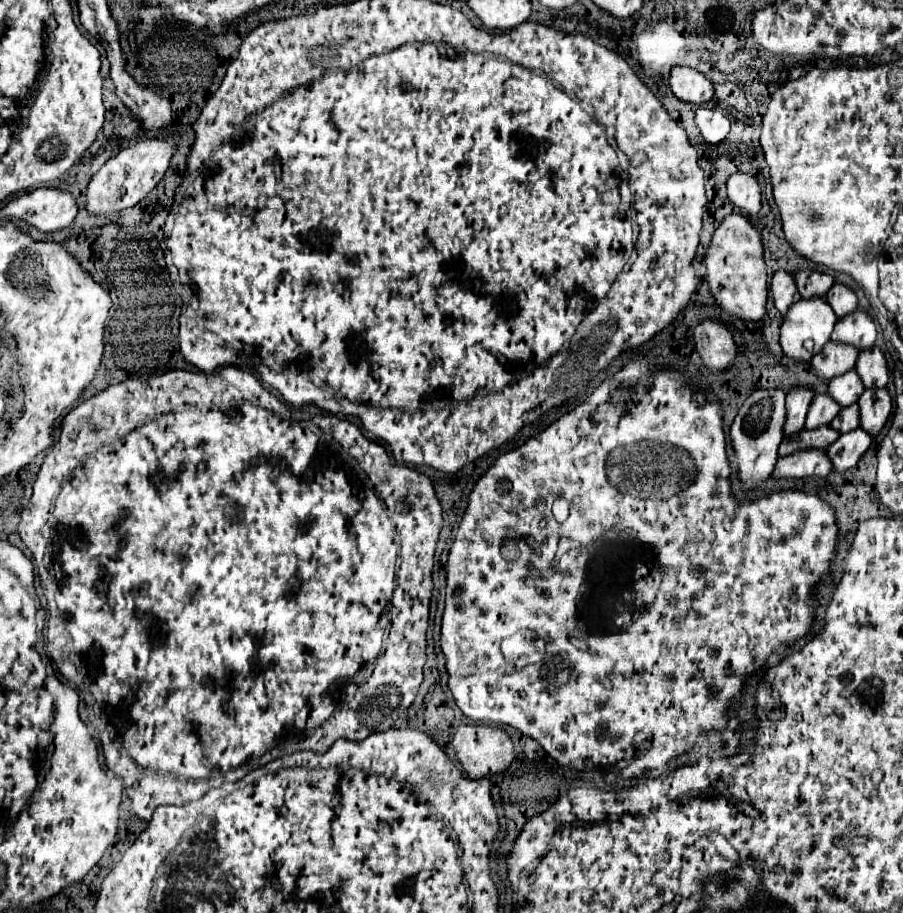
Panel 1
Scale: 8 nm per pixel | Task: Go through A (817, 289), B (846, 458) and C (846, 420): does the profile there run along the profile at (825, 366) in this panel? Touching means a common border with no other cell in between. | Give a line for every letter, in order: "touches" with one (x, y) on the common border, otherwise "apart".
A: apart
B: apart
C: apart

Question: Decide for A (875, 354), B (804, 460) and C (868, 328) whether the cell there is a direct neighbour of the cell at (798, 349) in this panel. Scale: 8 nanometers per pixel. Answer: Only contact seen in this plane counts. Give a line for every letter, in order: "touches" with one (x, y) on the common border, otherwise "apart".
A: apart
B: apart
C: touches (833, 329)

